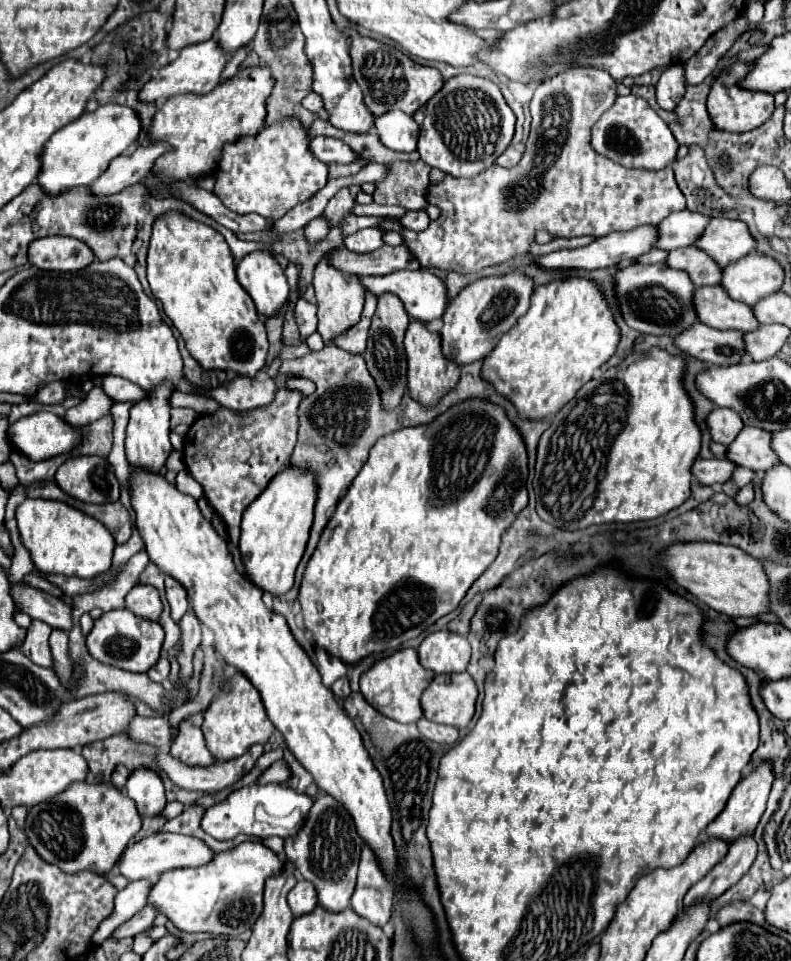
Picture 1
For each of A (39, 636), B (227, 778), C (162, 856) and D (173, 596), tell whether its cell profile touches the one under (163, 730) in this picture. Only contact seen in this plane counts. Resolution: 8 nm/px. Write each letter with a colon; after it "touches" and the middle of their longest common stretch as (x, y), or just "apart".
A: apart
B: touches (163, 750)
C: apart
D: apart

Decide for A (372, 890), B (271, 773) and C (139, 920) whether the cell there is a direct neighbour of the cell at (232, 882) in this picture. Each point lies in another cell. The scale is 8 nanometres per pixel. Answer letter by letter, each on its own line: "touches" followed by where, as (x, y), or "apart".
A: apart
B: apart
C: touches (154, 906)

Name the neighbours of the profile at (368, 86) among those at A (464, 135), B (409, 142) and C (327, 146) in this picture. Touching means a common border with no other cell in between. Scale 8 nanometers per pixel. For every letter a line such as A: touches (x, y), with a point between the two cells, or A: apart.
A: touches (429, 98)
B: touches (395, 109)
C: apart

